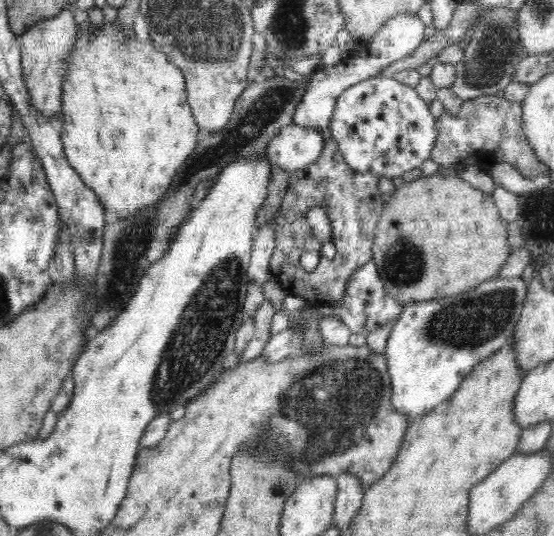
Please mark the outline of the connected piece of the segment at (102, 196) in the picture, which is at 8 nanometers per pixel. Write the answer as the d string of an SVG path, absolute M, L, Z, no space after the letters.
M114 24L104 26L102 32L92 32L90 28L84 32L80 32L78 42L72 46L72 52L68 54L69 60L66 61L66 69L64 72L64 86L62 86L62 108L63 125L61 126L61 139L63 142L65 157L68 164L73 168L77 175L80 176L82 182L96 193L97 199L102 203L105 212L116 212L116 216L121 220L128 220L130 216L152 208L154 204L158 204L158 200L166 194L166 190L170 188L176 170L184 164L184 160L188 160L188 156L194 152L200 132L196 121L194 120L192 109L187 101L186 85L183 72L172 64L168 57L155 47L155 44L146 44L140 40L124 40L118 34L118 28Z

